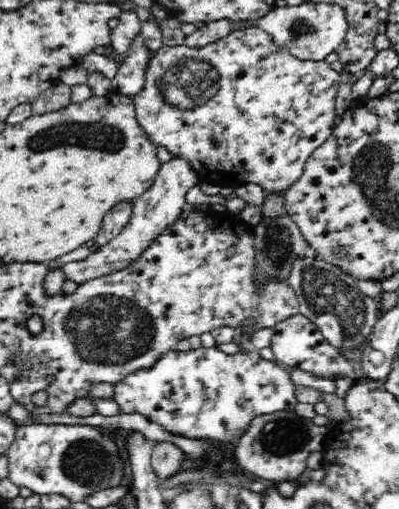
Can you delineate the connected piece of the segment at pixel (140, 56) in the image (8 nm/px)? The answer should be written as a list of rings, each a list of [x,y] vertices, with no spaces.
[[[140,35],[135,38],[124,66],[117,69],[113,79],[114,91],[134,100],[144,92],[146,87],[146,72],[151,59],[151,51],[142,43]]]

